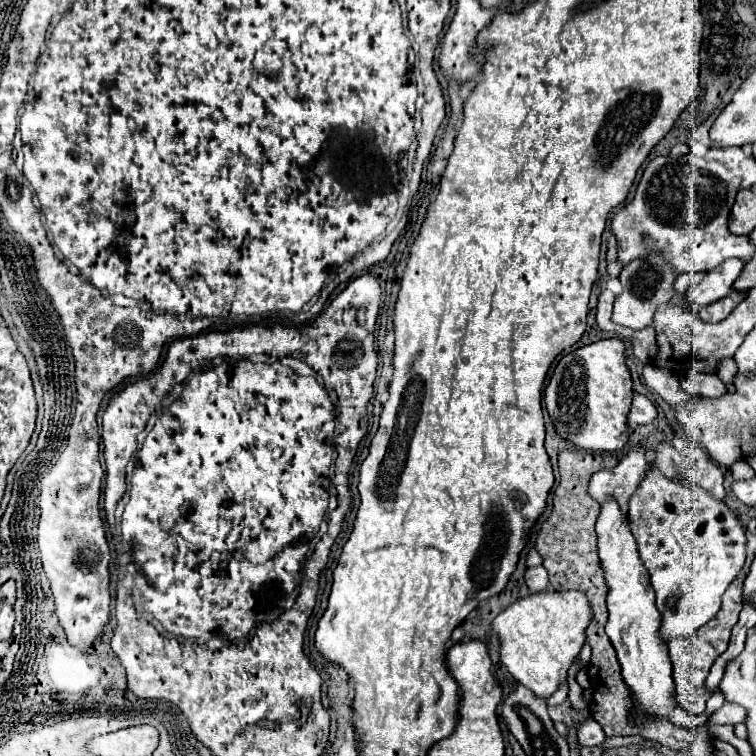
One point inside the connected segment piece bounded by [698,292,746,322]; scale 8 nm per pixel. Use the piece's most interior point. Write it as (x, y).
(719, 310)

